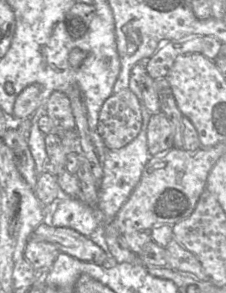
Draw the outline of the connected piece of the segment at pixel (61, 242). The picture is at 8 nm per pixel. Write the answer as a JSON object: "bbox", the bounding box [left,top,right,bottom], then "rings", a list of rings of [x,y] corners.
{"bbox":[29,223,117,265],"rings":[[[44,223],[32,232],[29,240],[45,241],[56,249],[84,262],[99,265],[117,263],[107,252],[91,238],[70,228],[53,227]]]}

